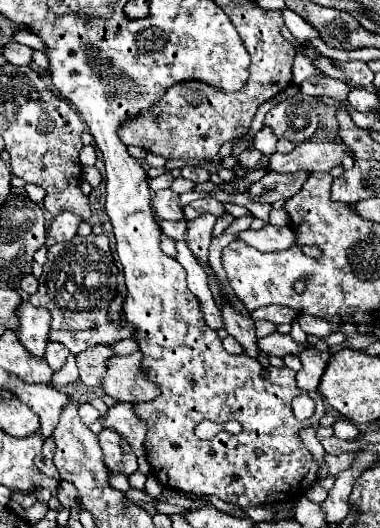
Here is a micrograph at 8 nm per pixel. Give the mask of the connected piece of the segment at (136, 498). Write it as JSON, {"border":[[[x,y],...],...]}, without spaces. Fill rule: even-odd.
{"border":[[[130,488],[130,490],[126,492],[126,498],[131,502],[136,502],[136,504],[156,504],[156,502],[158,502],[158,500],[152,498],[146,490],[138,490],[138,488]]]}

